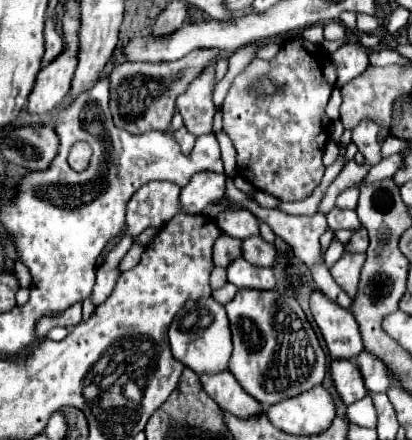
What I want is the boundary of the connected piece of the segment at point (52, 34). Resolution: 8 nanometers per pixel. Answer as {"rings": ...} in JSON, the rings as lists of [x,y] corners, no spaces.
{"rings":[[[50,17],[46,21],[46,29],[44,29],[44,41],[46,41],[46,51],[44,51],[44,57],[42,57],[42,65],[48,65],[54,57],[58,57],[62,53],[62,37],[56,29],[56,19]]]}

